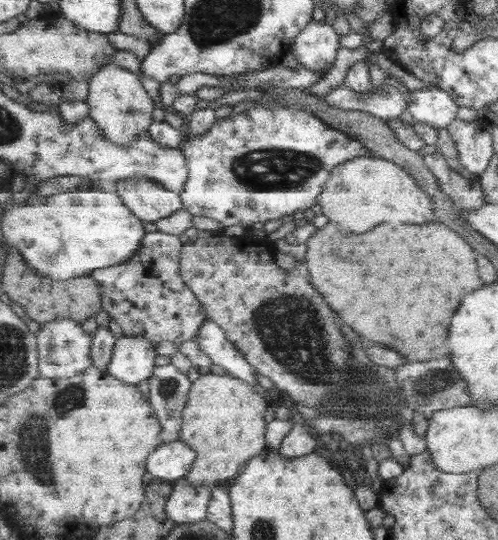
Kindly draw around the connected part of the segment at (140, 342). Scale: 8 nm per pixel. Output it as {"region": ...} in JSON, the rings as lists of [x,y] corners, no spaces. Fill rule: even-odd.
{"region":[[[125,337],[117,341],[107,370],[124,383],[138,385],[155,374],[156,344],[146,338]]]}

